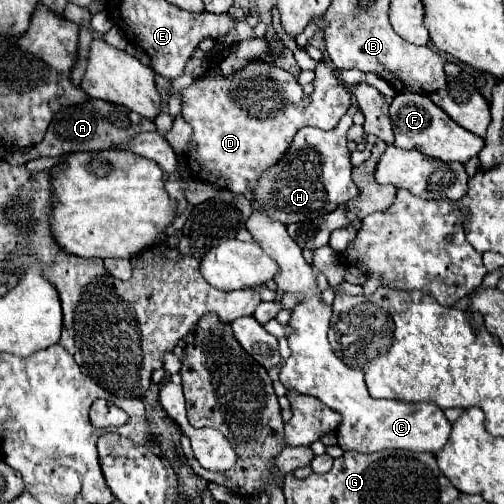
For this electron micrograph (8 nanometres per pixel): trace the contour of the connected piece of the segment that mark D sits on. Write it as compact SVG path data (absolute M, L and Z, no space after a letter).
M251 60L231 76L223 76L219 62L211 62L207 72L189 88L179 92L183 118L191 124L193 136L187 146L189 168L201 182L245 194L253 202L253 188L263 170L277 164L289 148L295 132L303 126L331 130L351 106L347 88L339 82L334 67L318 63L320 72L311 103L305 108L297 104L307 96L287 70L263 60Z

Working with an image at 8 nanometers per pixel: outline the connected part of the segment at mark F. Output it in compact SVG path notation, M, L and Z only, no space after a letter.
M397 94L391 102L391 124L395 132L395 146L407 150L419 150L425 156L439 158L443 162L459 162L467 164L471 158L479 156L485 140L459 124L455 124L439 106L435 106L429 96L423 94Z

